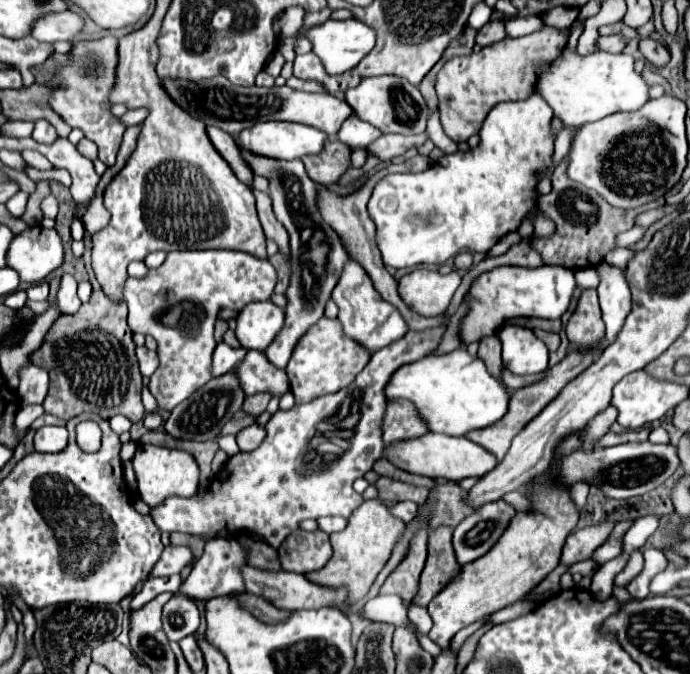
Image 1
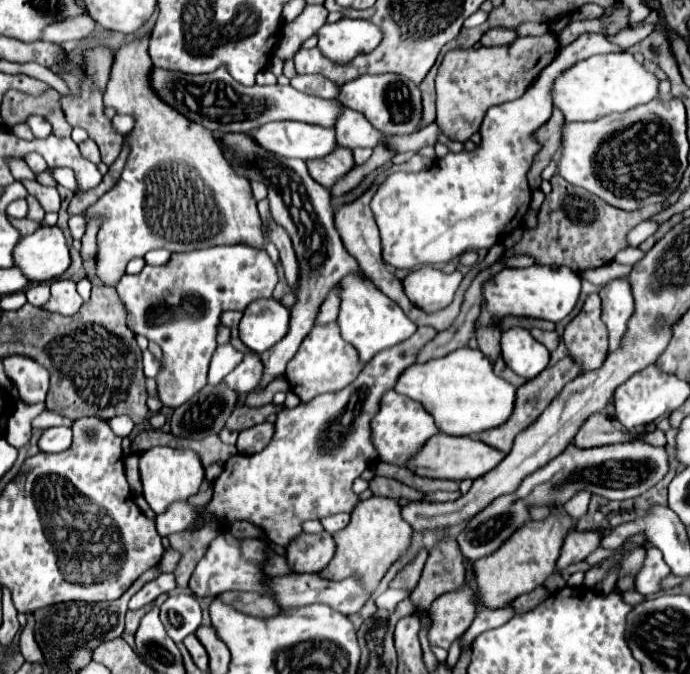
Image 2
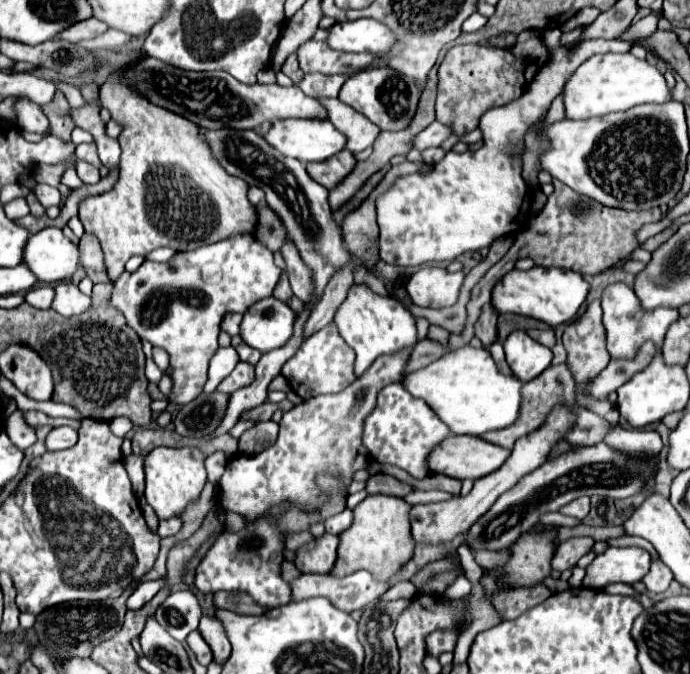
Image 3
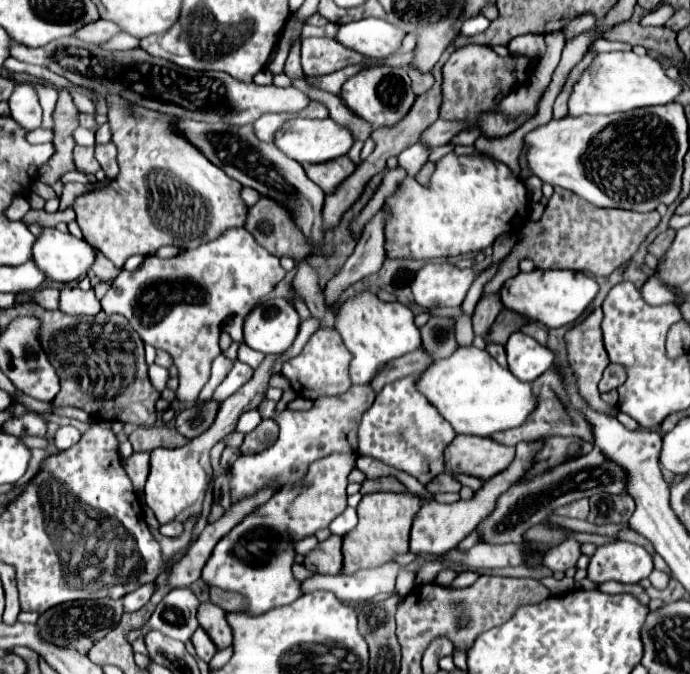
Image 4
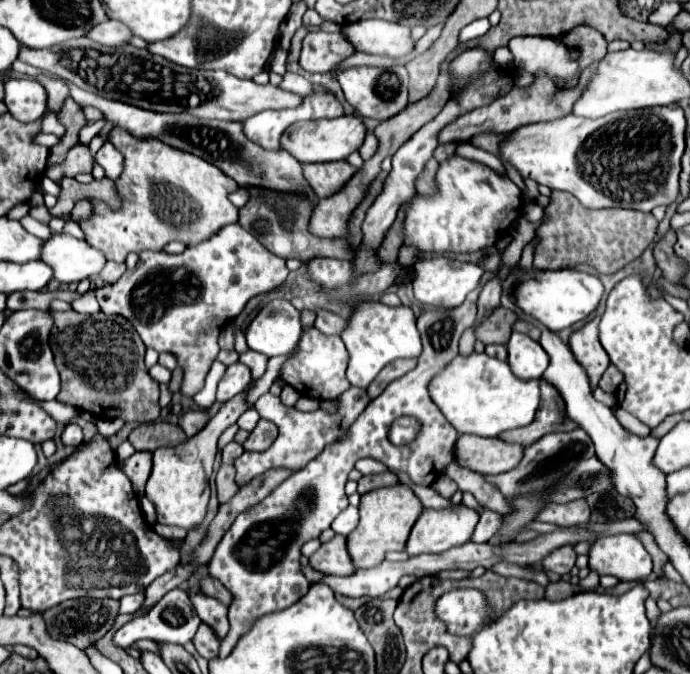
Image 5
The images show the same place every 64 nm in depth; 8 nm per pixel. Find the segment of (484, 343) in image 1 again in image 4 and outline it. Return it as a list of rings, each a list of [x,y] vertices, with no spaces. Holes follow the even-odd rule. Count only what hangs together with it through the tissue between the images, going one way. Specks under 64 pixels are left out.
[[[492,294],[492,296],[486,296],[478,302],[476,310],[474,310],[474,316],[472,316],[472,324],[474,324],[474,334],[478,336],[488,336],[488,328],[494,324],[498,312],[502,310],[502,302],[498,298],[498,294]]]

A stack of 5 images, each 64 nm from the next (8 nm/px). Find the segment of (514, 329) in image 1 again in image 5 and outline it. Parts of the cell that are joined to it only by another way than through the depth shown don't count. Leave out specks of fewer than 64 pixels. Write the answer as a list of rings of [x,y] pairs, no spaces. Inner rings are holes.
[[[514,332],[508,342],[508,364],[520,380],[538,380],[548,368],[548,354],[526,334]]]

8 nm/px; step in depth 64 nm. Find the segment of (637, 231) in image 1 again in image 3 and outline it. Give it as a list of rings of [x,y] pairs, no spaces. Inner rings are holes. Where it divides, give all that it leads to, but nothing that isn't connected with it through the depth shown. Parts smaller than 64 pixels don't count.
[[[662,218],[660,222],[654,222],[654,224],[644,224],[644,226],[636,232],[636,240],[638,240],[638,244],[642,244],[642,242],[648,240],[650,236],[658,234],[660,230],[664,230],[668,224],[670,224],[670,220],[666,220],[666,218]]]

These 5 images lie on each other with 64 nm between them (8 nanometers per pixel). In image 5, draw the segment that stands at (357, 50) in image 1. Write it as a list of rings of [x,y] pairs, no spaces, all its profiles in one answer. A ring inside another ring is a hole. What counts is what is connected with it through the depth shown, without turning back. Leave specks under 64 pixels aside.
[[[360,20],[346,24],[342,26],[342,34],[358,52],[366,54],[400,58],[414,48],[410,28],[388,20]]]

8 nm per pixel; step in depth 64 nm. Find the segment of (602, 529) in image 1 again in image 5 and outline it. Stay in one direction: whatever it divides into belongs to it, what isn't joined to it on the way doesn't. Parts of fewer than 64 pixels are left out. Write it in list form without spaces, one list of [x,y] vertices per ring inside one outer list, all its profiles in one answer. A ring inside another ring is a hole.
[[[566,544],[564,548],[558,548],[556,552],[550,552],[544,560],[542,560],[546,570],[552,570],[556,574],[568,574],[572,570],[572,566],[576,564],[576,552],[572,544]]]

